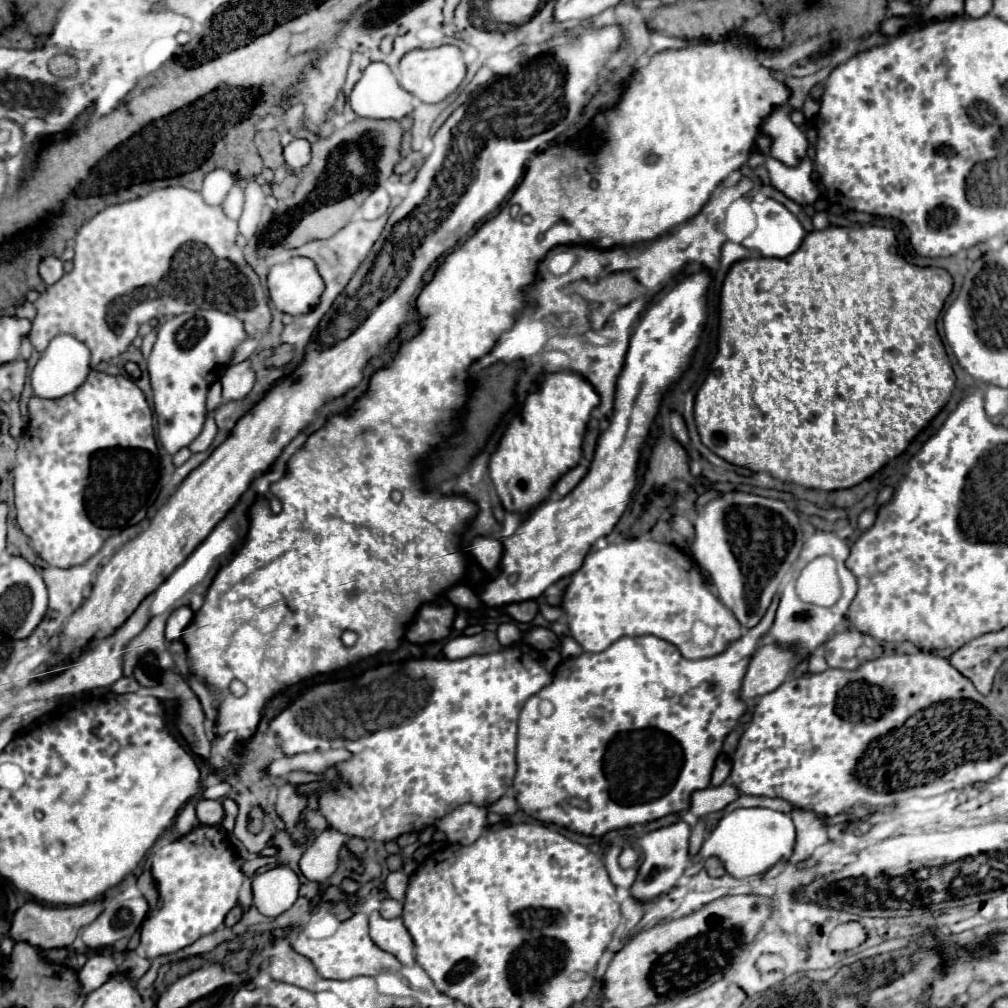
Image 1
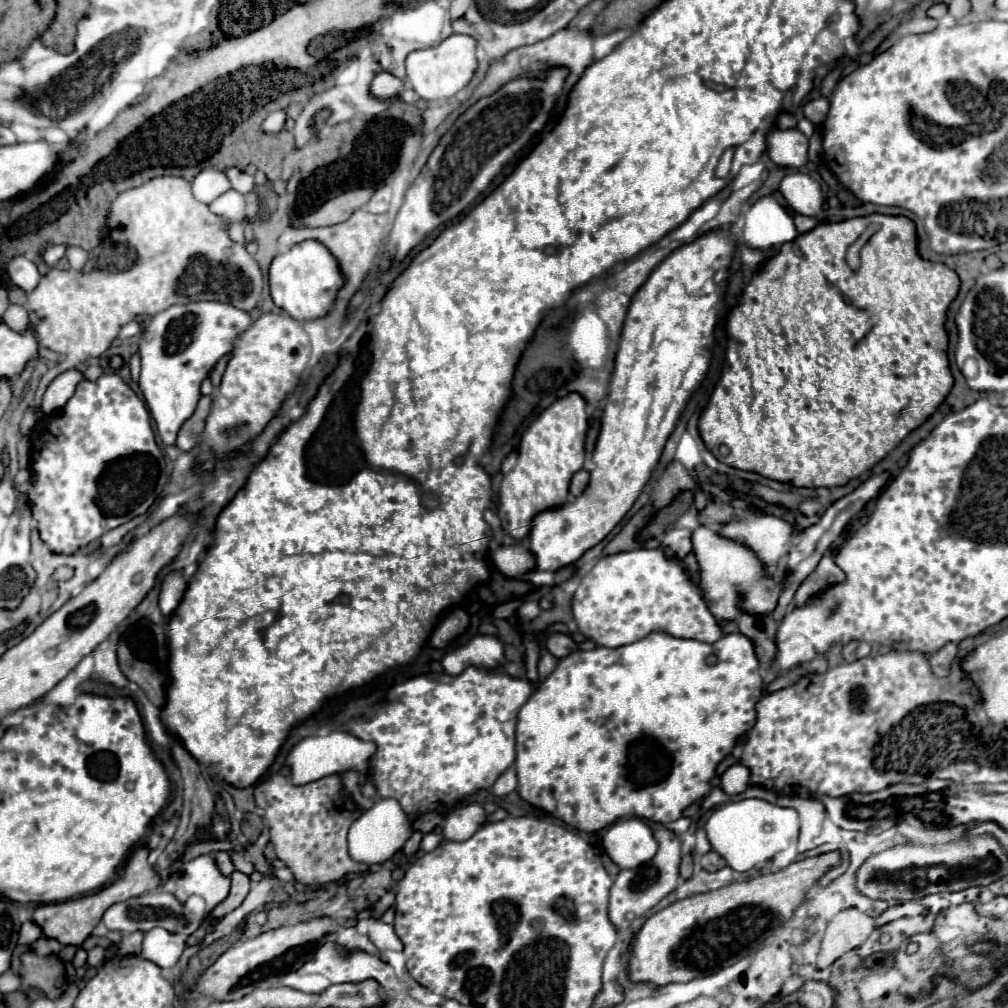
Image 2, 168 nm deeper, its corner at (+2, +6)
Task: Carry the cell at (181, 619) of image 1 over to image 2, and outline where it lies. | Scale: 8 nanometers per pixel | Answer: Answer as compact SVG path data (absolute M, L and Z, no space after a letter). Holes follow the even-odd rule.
M179 571L169 573L163 579L161 595L159 595L159 607L161 607L161 613L165 619L171 619L171 615L175 613L175 609L179 607L179 603L183 599L185 589L187 589L187 583Z

